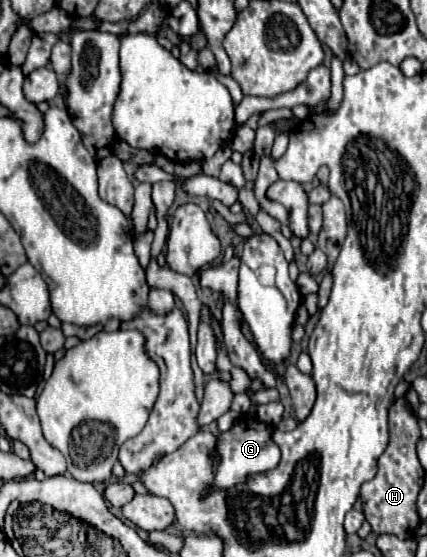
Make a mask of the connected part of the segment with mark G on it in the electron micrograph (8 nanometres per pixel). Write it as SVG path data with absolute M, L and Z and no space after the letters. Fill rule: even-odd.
M243 418L231 430L219 434L217 452L221 456L221 464L219 464L219 470L217 470L217 476L215 476L215 484L219 488L231 488L237 482L243 482L247 478L247 474L267 472L267 470L273 470L279 464L281 452L271 442L271 430L273 430L271 426L267 426L259 420Z

